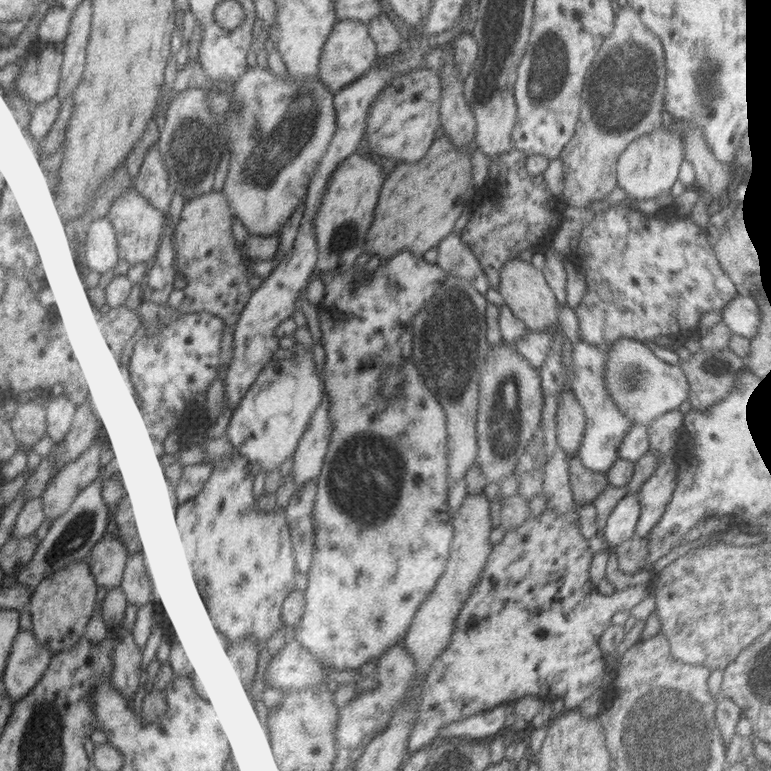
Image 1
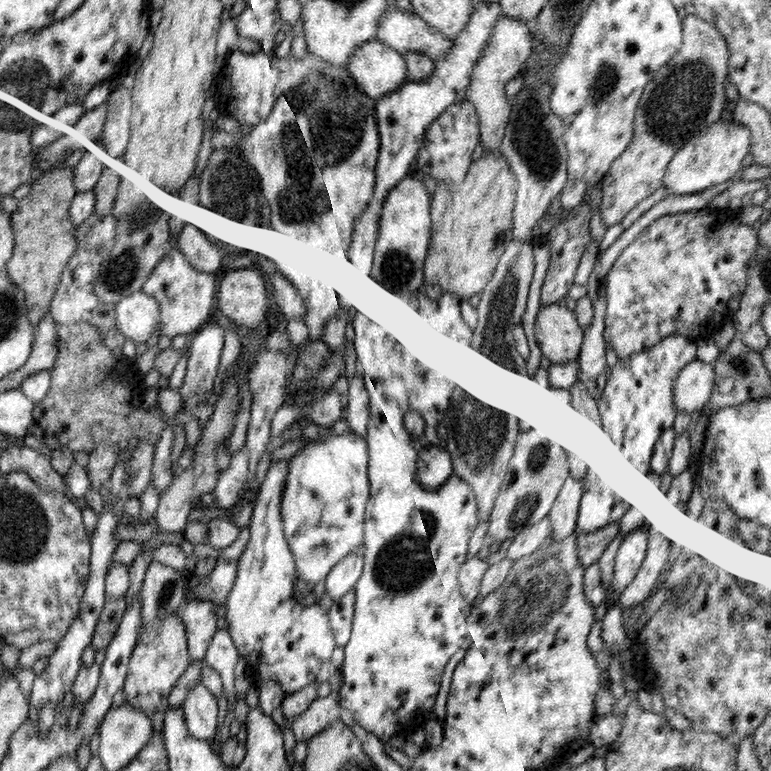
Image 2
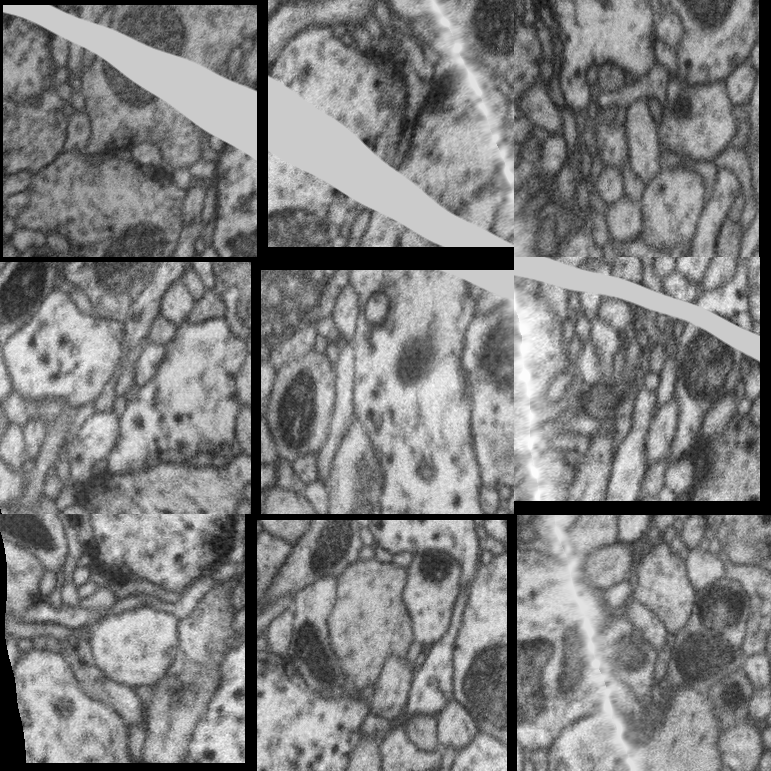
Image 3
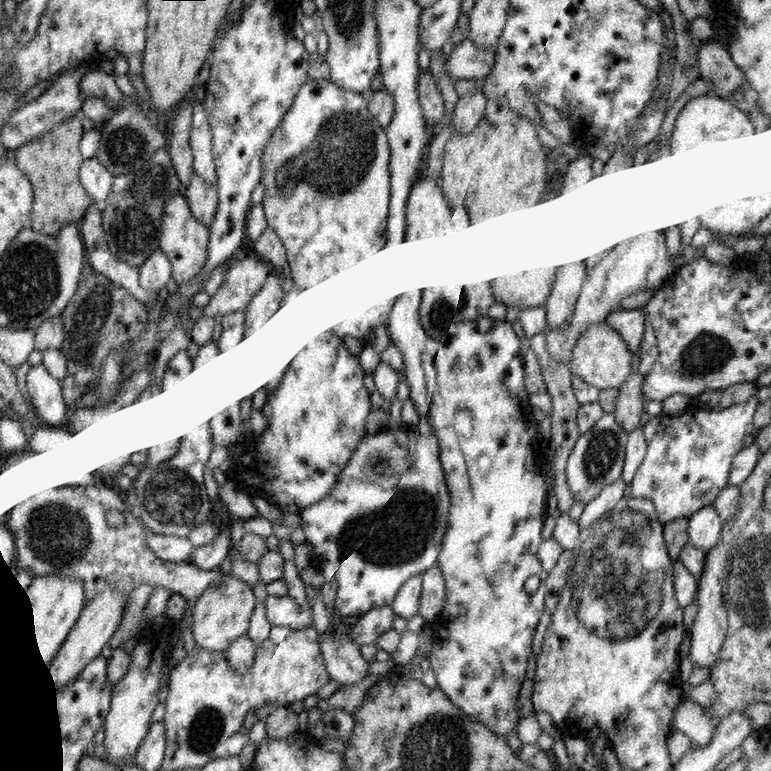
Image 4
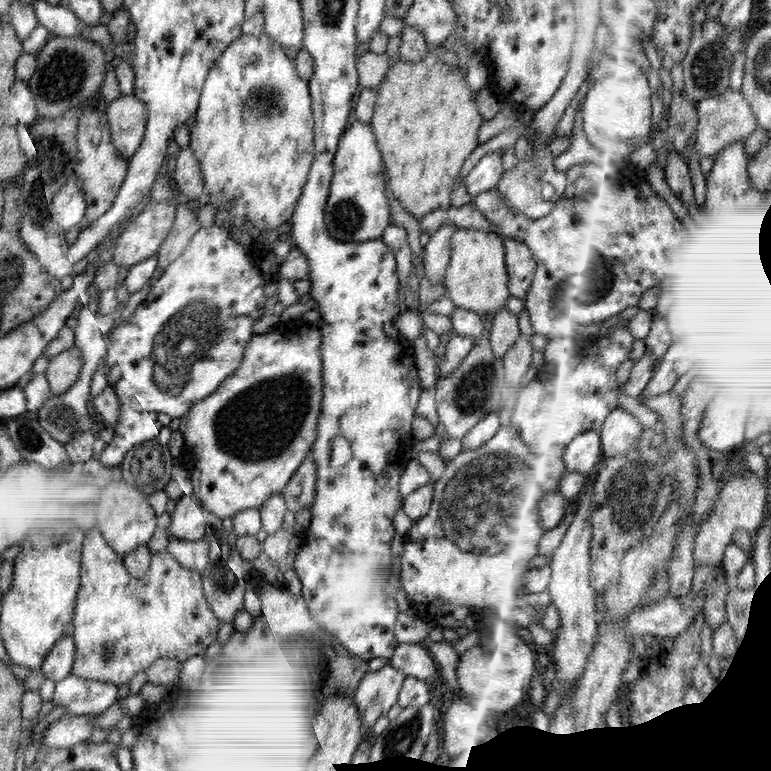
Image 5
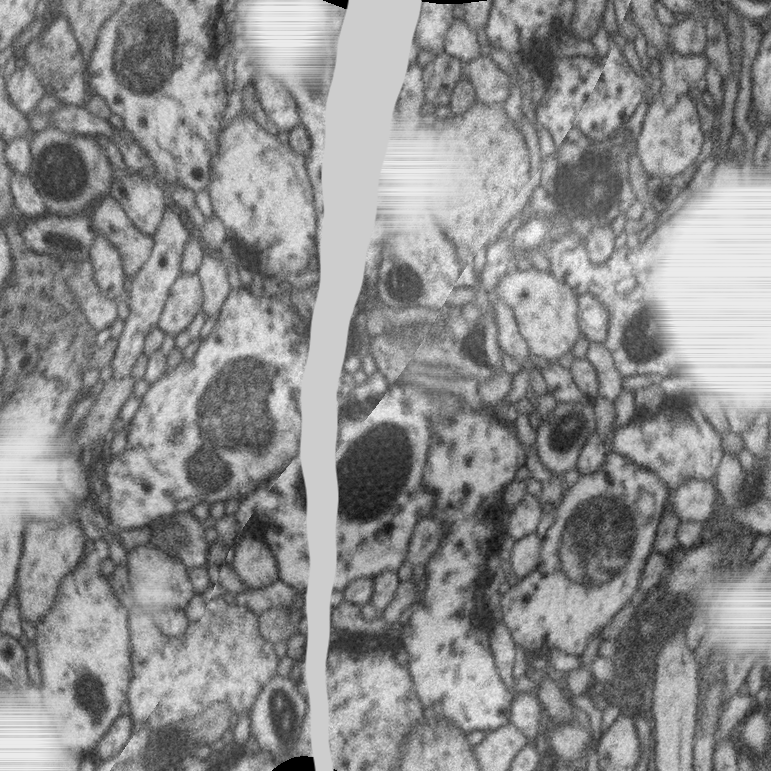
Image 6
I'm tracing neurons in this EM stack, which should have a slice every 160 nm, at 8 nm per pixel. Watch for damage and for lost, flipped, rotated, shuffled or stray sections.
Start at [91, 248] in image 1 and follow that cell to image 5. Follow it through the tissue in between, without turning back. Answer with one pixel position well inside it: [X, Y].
[70, 208]

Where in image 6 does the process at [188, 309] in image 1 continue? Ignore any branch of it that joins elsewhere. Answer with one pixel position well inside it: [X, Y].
[184, 303]

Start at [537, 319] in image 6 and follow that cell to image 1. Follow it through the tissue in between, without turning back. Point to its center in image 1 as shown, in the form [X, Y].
[525, 291]

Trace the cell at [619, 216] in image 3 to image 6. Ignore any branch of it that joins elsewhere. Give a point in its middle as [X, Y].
[254, 564]

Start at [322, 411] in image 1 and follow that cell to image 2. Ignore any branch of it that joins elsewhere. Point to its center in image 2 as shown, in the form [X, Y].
[343, 578]

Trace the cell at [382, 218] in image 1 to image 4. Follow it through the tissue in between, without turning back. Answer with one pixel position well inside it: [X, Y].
[497, 158]

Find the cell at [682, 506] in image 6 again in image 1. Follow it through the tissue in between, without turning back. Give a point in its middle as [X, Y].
[622, 523]

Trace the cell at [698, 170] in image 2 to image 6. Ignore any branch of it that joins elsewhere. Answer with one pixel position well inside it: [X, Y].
[670, 141]

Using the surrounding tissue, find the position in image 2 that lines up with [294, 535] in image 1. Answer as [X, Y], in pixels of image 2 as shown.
[337, 623]

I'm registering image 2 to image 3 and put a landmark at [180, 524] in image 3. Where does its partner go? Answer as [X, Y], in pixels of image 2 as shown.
[631, 281]

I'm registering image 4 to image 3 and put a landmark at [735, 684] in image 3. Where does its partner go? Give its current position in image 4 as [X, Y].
[116, 166]

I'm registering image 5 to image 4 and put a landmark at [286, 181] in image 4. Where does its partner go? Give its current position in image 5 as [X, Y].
[207, 129]

